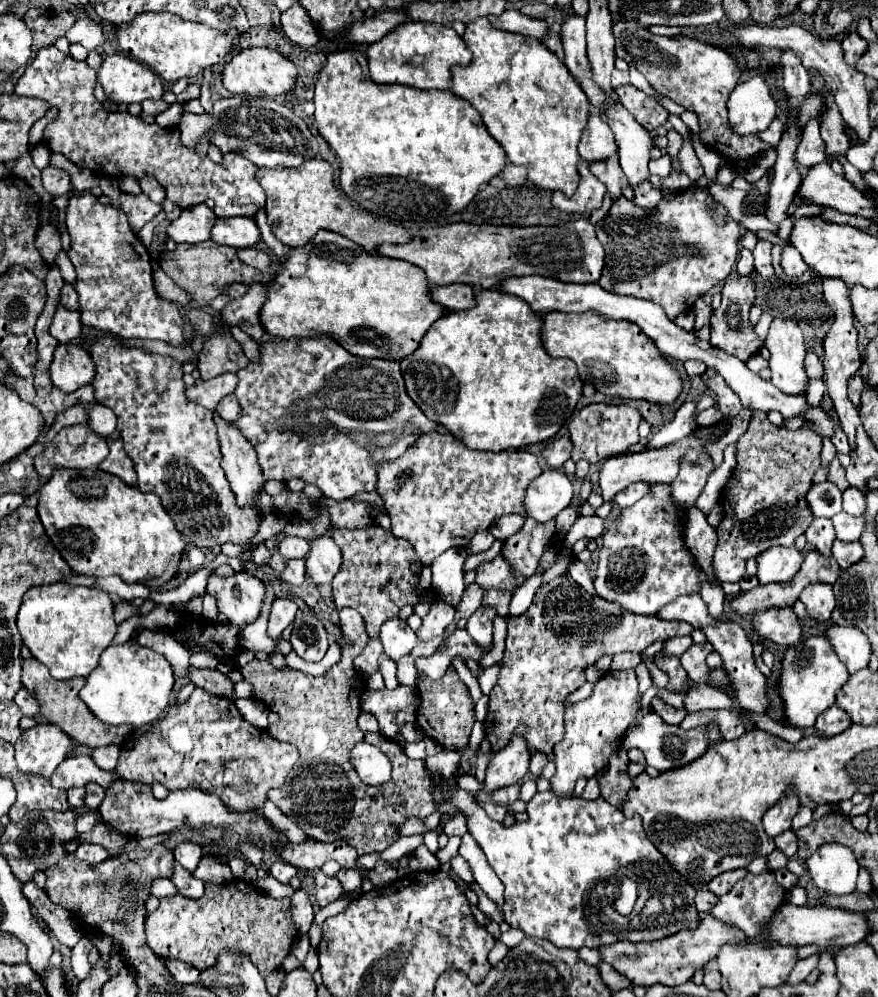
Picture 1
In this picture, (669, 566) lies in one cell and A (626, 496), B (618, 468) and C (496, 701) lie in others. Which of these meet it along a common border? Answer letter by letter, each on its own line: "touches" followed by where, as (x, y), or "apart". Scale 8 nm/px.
A: touches (640, 499)
B: touches (660, 482)
C: touches (623, 608)

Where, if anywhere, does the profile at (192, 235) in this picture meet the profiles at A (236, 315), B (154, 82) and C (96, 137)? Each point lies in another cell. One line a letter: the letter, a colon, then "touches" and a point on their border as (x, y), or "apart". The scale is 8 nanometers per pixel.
A: apart
B: apart
C: touches (193, 206)

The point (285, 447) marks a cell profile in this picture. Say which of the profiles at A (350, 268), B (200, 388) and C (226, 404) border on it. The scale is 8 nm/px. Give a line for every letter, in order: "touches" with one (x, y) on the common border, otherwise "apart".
A: touches (340, 346)
B: touches (237, 383)
C: touches (239, 405)

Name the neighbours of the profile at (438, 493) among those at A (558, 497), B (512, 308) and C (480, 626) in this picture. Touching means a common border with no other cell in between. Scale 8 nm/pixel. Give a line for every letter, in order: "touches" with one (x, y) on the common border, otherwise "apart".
A: touches (526, 491)
B: touches (477, 448)
C: apart

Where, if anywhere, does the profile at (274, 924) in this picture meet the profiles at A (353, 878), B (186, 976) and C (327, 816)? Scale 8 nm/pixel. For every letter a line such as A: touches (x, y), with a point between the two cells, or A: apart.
A: apart
B: touches (184, 961)
C: apart

